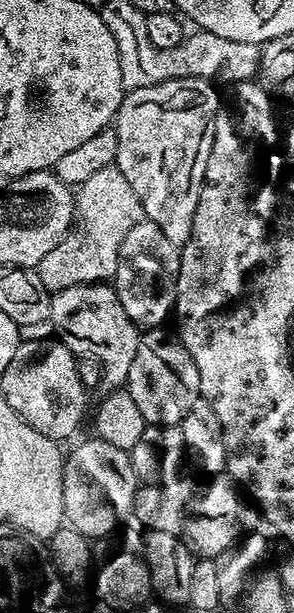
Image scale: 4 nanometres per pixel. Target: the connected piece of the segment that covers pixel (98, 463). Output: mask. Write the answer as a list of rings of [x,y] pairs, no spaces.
[[[98,438],[83,440],[65,460],[63,489],[65,490],[65,520],[83,536],[107,536],[126,516],[135,510],[135,493],[141,484],[133,470],[131,453],[109,446]]]

